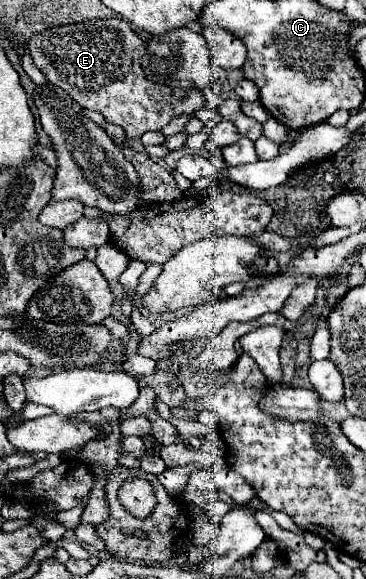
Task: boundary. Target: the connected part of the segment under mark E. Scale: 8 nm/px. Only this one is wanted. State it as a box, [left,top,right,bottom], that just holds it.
[27,19,205,139]

